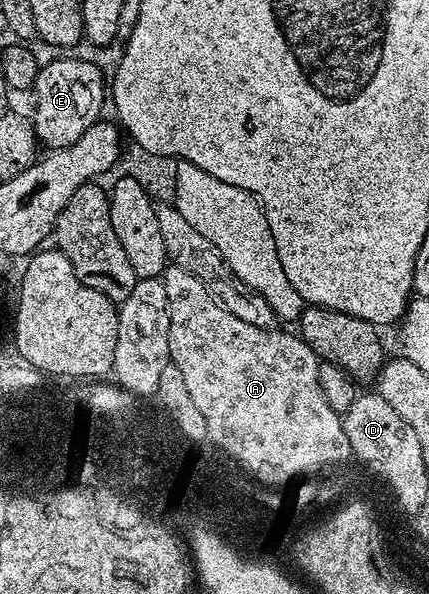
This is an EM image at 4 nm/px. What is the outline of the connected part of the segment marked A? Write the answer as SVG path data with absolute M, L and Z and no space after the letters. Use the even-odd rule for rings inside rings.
M168 265L167 269L161 275L162 282L165 286L166 295L168 296L168 312L169 312L169 334L168 334L168 356L170 365L177 368L177 372L181 376L181 380L185 384L185 392L189 396L189 400L193 404L193 408L197 408L197 412L203 418L203 428L206 437L215 446L223 442L223 446L227 447L236 458L240 458L255 470L255 473L268 482L274 484L276 488L283 488L286 482L294 483L296 480L302 479L304 476L314 475L314 470L319 470L322 466L335 466L343 457L351 454L351 445L345 436L343 421L338 413L335 413L329 402L325 398L325 394L321 390L321 384L318 382L318 370L321 363L319 357L304 344L303 339L298 333L291 332L286 334L280 328L272 328L262 330L251 324L245 324L243 320L237 320L237 316L230 314L220 302L216 302L211 297L211 293L205 288L205 284L201 284L199 280L194 278L189 272L185 272L181 268Z

